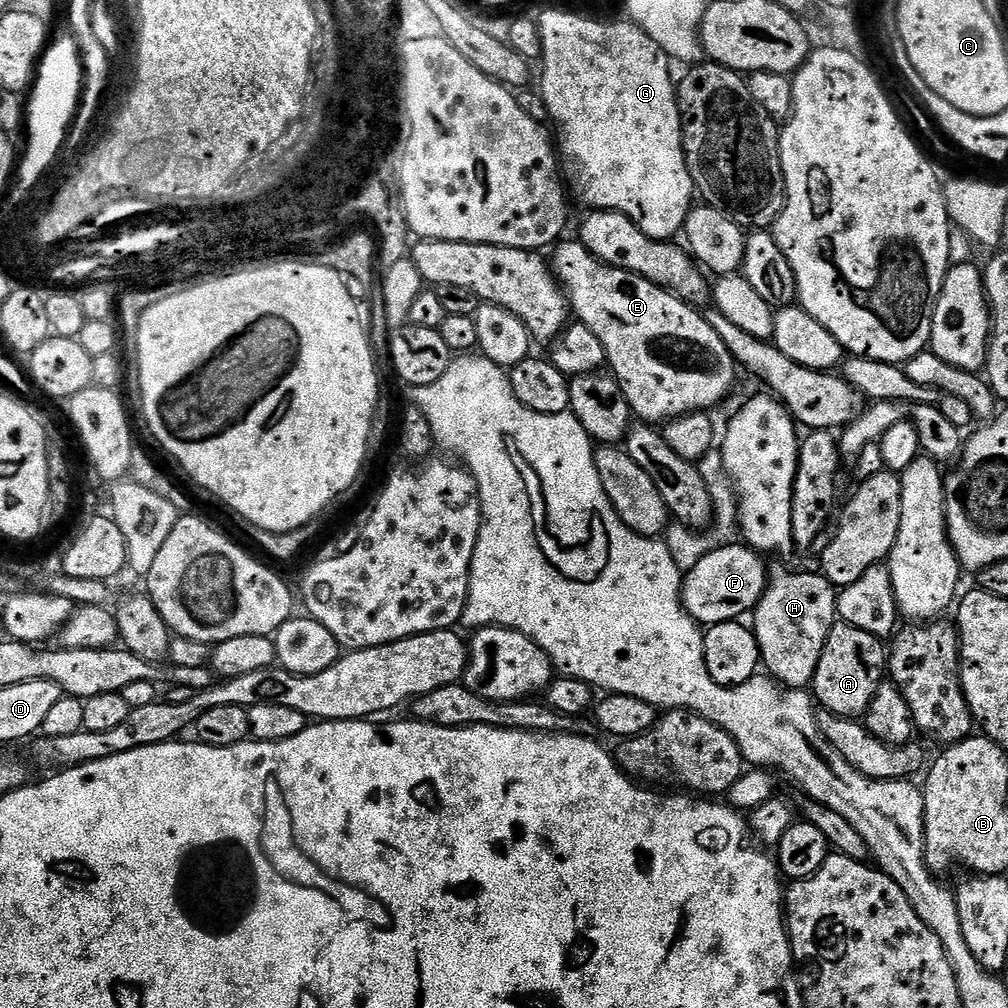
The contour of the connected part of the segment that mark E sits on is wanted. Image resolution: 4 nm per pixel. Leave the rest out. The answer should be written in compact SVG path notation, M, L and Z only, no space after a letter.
M563 244L555 249L556 257L551 257L550 260L554 275L568 297L575 319L590 326L590 330L598 334L598 342L602 342L606 350L607 367L620 383L622 394L633 413L644 422L667 422L677 416L684 416L687 412L712 410L731 390L738 365L730 350L726 350L726 342L722 342L722 338L714 334L710 322L706 322L703 314L669 289L633 272L604 264L597 256L585 250L583 244Z

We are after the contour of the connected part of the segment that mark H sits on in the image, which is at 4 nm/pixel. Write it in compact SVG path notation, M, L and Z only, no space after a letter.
M780 560L768 563L768 586L752 613L752 629L759 644L761 663L774 680L790 690L807 689L817 672L826 638L837 621L835 585L821 573L786 574Z

